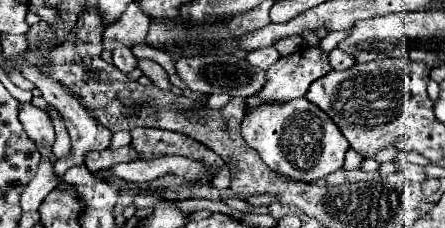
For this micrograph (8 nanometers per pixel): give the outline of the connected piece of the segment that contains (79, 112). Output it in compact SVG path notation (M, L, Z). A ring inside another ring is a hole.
M17 60L17 64L19 64L19 68L21 68L21 74L23 74L27 80L35 82L35 86L43 92L43 98L45 98L53 108L57 108L57 110L61 112L61 116L63 116L63 120L65 120L65 124L67 124L67 130L69 130L69 136L71 136L71 152L69 152L69 156L65 156L65 158L61 158L61 160L55 162L55 170L57 170L57 172L65 172L65 170L71 168L71 166L81 166L81 164L85 164L85 154L91 152L91 150L99 150L99 152L101 152L101 150L107 150L107 148L111 146L109 130L107 130L105 126L101 126L95 118L91 118L91 116L87 114L87 110L75 100L75 96L63 92L63 88L59 88L59 84L55 84L55 80L51 80L51 78L45 76L45 74L41 74L37 68L29 66L25 60Z

